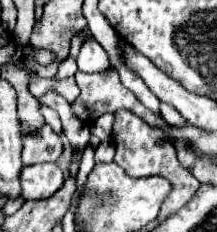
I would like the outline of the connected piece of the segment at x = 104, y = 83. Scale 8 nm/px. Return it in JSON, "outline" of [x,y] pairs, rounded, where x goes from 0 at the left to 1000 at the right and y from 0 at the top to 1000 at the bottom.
{"outline":[[[507,289],[507,297],[470,306],[470,315],[442,315],[442,323],[396,323],[396,315],[369,315],[369,306],[359,306],[359,315],[350,315],[350,358],[359,358],[359,375],[369,375],[378,401],[369,401],[369,418],[350,427],[350,444],[332,453],[332,478],[341,478],[369,513],[387,513],[396,530],[424,530],[442,504],[461,504],[461,496],[479,496],[479,487],[544,478],[544,470],[590,470],[590,478],[627,487],[636,504],[654,504],[673,530],[691,530],[691,539],[710,539],[710,547],[737,547],[756,573],[774,565],[765,522],[737,513],[728,496],[710,496],[691,470],[673,470],[673,461],[627,427],[627,409],[562,366],[553,323],[544,323],[535,297]]]}

